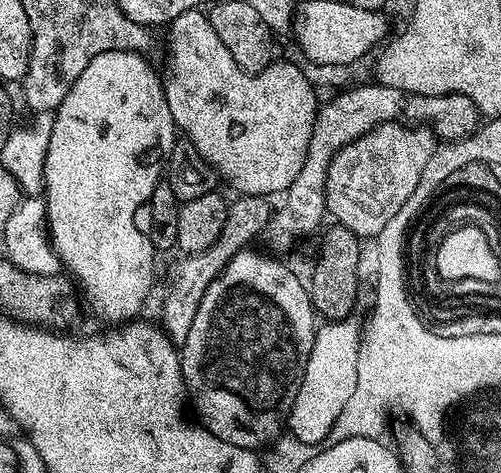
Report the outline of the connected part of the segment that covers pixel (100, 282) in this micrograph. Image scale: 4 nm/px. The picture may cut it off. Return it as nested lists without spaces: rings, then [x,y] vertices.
[[[103,51],[103,55],[95,55],[87,67],[79,74],[79,79],[71,83],[71,91],[63,95],[61,108],[56,110],[54,131],[47,146],[45,161],[45,183],[43,198],[46,205],[46,219],[48,221],[48,235],[51,238],[54,251],[61,259],[62,266],[70,269],[72,280],[85,292],[89,305],[97,317],[105,321],[128,323],[138,316],[137,313],[145,305],[149,297],[149,288],[153,285],[153,265],[151,263],[155,248],[149,238],[148,232],[137,226],[137,211],[140,205],[144,206],[152,195],[152,189],[162,180],[165,162],[169,160],[173,144],[179,139],[179,130],[173,123],[171,107],[167,107],[167,99],[163,87],[159,83],[159,73],[145,62],[146,58],[139,53],[131,51]]]

